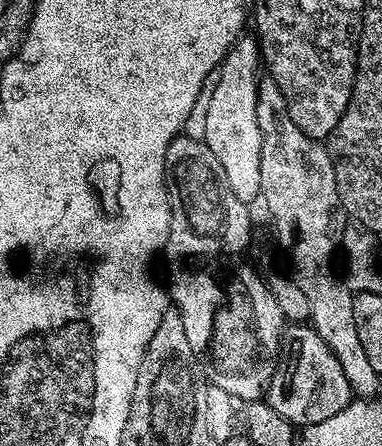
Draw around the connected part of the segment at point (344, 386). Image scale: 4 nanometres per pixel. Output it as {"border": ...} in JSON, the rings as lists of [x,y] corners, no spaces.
{"border":[[[295,324],[287,328],[284,333],[284,340],[280,345],[280,360],[264,389],[264,400],[266,404],[273,407],[281,417],[288,419],[295,427],[305,427],[324,423],[324,419],[332,419],[344,407],[348,407],[352,400],[348,375],[344,375],[344,367],[340,367],[340,359],[332,355],[332,347],[320,339],[320,335],[312,327],[305,324]]]}

